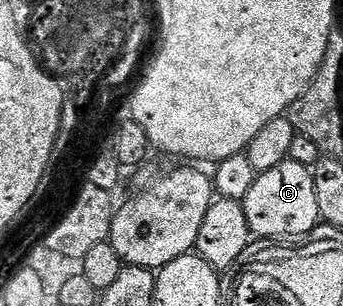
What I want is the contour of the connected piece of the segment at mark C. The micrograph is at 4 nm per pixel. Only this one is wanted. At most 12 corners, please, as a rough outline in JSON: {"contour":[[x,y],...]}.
{"contour":[[311,167],[258,175],[241,204],[255,239],[320,226]]}

